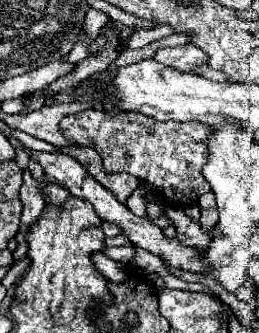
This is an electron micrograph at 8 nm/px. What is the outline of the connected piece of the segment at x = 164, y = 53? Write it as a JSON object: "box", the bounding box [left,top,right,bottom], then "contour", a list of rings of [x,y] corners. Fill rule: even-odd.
{"box":[155,44,207,72],"contour":[[[185,44],[185,46],[177,46],[177,48],[157,50],[155,60],[165,66],[171,66],[175,70],[189,70],[191,72],[193,66],[207,62],[207,54],[193,44]]]}

